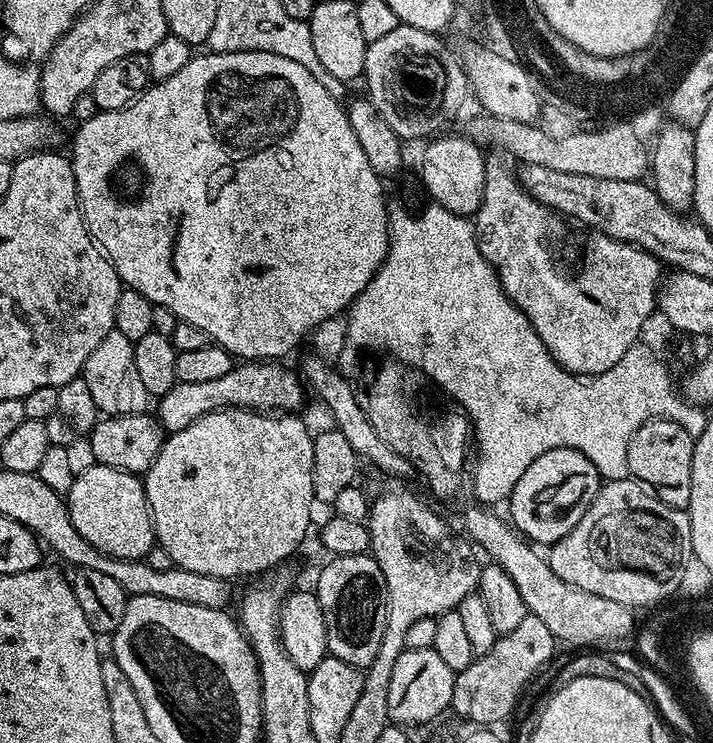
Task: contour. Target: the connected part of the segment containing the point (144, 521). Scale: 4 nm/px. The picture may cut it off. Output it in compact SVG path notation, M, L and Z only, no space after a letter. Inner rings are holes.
M96 463L76 476L66 499L74 530L78 530L90 546L119 560L143 560L147 557L156 531L152 529L152 511L148 509L144 481L139 475Z

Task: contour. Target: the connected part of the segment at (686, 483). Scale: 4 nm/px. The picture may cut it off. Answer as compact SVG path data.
M659 418L648 420L642 426L638 426L638 430L630 438L630 446L626 450L629 477L639 480L641 484L655 492L659 500L666 502L666 506L687 509L690 502L691 462L694 448L693 436L685 428L678 426L678 422Z

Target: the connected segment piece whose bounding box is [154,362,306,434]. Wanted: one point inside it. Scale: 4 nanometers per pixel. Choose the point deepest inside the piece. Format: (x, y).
(262, 386)

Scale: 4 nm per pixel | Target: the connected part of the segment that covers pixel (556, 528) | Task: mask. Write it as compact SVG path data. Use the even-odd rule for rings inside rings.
M573 448L546 450L538 458L534 458L530 466L526 466L522 478L518 478L512 495L506 501L510 523L533 545L556 544L562 538L566 538L566 534L570 534L574 526L578 526L590 502L594 502L601 483L600 472L594 466L594 462L586 458L586 454Z

